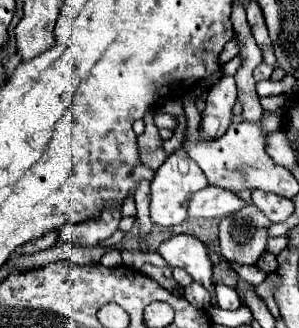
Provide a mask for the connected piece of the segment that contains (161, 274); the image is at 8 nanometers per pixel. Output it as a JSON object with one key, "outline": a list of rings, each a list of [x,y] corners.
{"outline":[[[144,264],[141,272],[146,276],[149,275],[149,277],[174,296],[181,297],[183,295],[184,289],[173,279],[171,268],[160,268],[151,264]]]}

